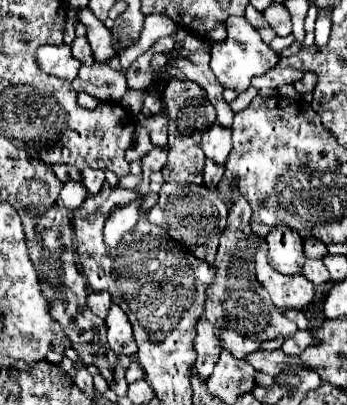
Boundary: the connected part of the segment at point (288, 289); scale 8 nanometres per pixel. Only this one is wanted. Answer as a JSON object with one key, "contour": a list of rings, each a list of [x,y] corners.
{"contour":[[[261,245],[255,251],[255,277],[271,295],[273,305],[279,307],[281,311],[303,309],[305,305],[309,305],[313,301],[315,289],[313,289],[311,281],[307,281],[303,275],[287,277],[287,275],[281,275],[279,271],[271,269],[271,265],[267,263],[265,247],[261,247]]]}

